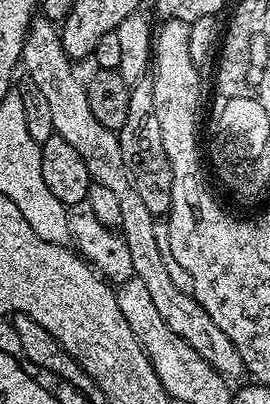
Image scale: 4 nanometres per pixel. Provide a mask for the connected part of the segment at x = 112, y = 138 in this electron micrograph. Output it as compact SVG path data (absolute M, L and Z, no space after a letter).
M43 17L33 18L28 25L28 35L24 38L24 48L20 54L22 71L32 78L35 94L46 99L51 110L51 120L55 134L62 136L69 142L82 161L86 161L86 169L93 182L107 187L117 198L120 208L121 223L118 226L121 237L128 247L132 260L135 278L142 281L157 306L158 313L169 325L174 333L178 333L188 344L223 377L235 381L245 376L244 362L234 349L233 343L214 324L210 315L202 309L195 296L176 287L174 278L169 273L163 246L158 243L155 216L152 216L146 205L143 204L142 195L138 193L136 178L126 165L122 157L122 145L117 132L106 129L94 113L90 113L88 88L83 78L76 76L73 60L68 58L57 24L51 23Z

